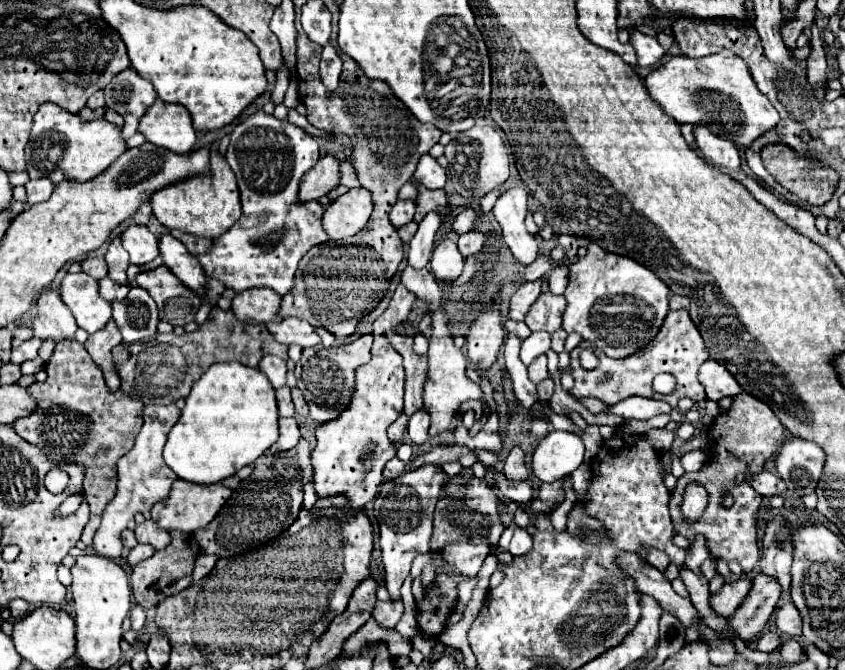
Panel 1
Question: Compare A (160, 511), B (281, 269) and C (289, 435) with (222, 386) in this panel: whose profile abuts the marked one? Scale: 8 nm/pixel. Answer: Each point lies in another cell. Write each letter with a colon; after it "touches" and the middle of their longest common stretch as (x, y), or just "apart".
A: touches (198, 483)
B: apart
C: touches (278, 434)

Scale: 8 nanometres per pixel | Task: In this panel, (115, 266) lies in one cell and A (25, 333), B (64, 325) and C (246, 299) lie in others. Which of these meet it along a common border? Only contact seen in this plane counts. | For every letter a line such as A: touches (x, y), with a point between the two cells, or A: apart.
A: apart
B: apart
C: apart

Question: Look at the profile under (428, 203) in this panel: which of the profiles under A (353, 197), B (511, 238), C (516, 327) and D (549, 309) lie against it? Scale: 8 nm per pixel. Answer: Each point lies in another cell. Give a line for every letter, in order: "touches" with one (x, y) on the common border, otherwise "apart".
A: apart
B: apart
C: apart
D: apart

